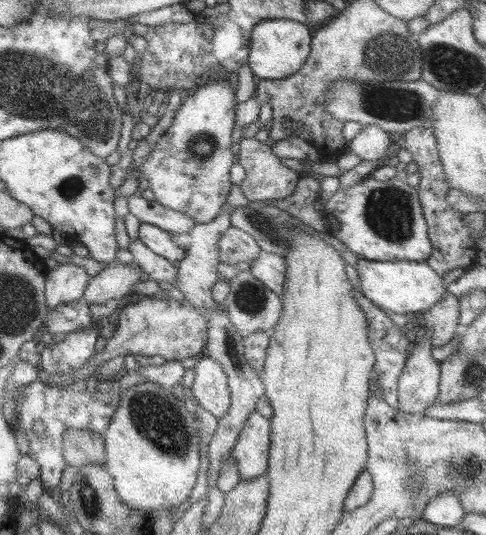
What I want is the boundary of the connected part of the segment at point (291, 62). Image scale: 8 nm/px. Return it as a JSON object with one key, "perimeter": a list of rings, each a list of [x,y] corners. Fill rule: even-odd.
{"perimeter":[[[264,19],[252,27],[246,66],[259,80],[284,79],[300,69],[310,51],[310,32],[306,24],[286,19]]]}

